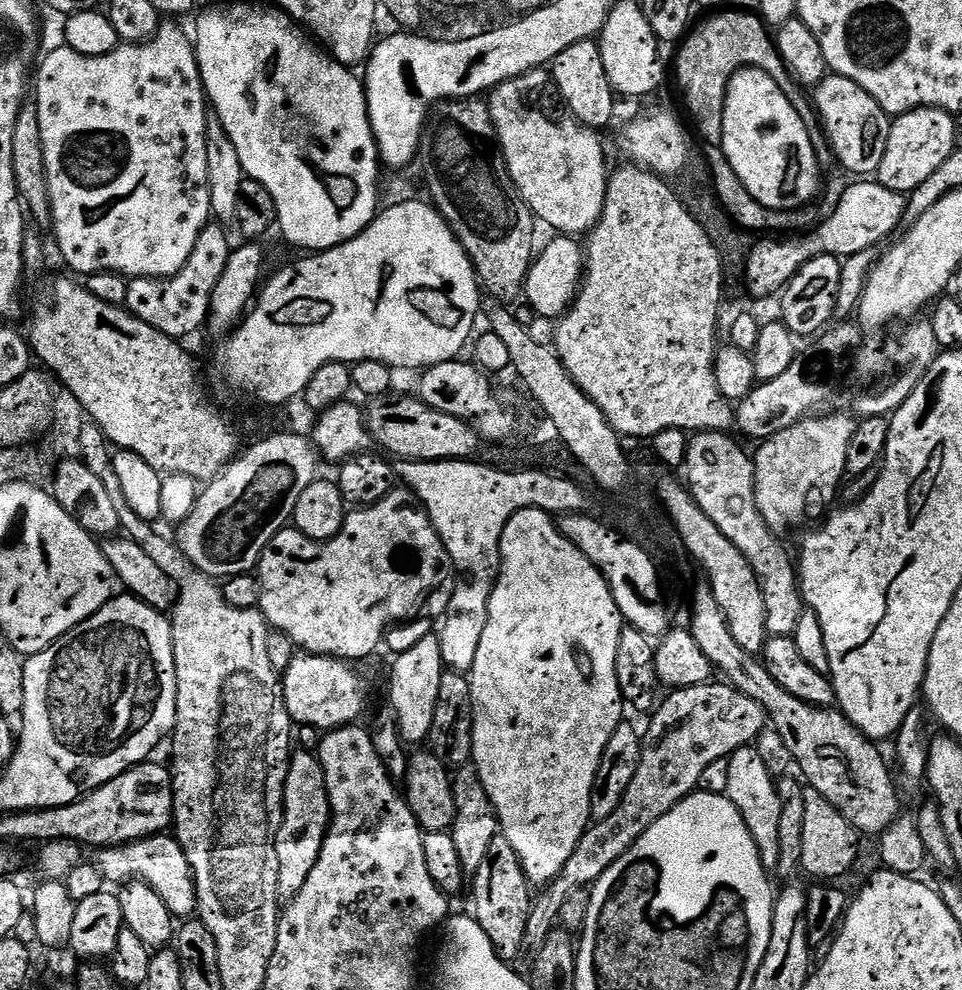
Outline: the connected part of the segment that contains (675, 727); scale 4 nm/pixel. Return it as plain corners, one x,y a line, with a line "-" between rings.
709,682
706,684
699,684
696,687
675,689
674,691
671,691
668,694
669,697
664,702
662,700
659,703
659,706
655,709
655,712
657,711
656,714
653,716
647,730
644,730
642,736
643,752
640,755
638,771
634,776
634,780
633,782
631,782
624,799
619,804
618,808
614,810
614,813
610,814
608,819
595,821
587,829
587,831
584,832
583,838
579,840
578,846
575,847
574,852
570,856
570,861
566,862
566,866
563,868
562,872
560,872
559,875
556,876
555,879
553,879
549,885
547,885
546,889
543,889
541,891
543,892
541,895
539,893
533,899
530,918
526,922
526,934
522,937
522,946
520,947
520,952
516,956
516,959
514,961
514,967
517,972
521,974
531,973
532,967
534,966
534,962
538,958
538,954
542,950
543,944
546,943
546,938
553,930
555,930
558,927
557,922
559,921
564,902
566,902
567,898
569,898
569,896
573,894
573,892
579,889
585,889
586,887
589,887
590,885
594,884
595,880
597,880
598,877
600,877
601,874
603,874
605,870
608,869
610,865
614,863
614,861
617,861
618,858
620,858
622,854
624,854
626,850
628,850
630,846
632,846
634,842
636,842
637,839
640,838
642,834
644,834
646,830
648,830
650,826
652,826
654,822
658,820
658,818
664,817
666,813
668,813
673,808
673,806
679,804
681,800
684,800
685,797
687,797
688,795
691,795
692,792
694,792
699,787
702,773
704,770
706,770
706,767
710,766
710,764
713,762
727,759
740,748
744,748
748,745
751,745
757,739
757,737
760,736
761,732
763,732
764,729
767,727
768,719
763,706
758,704
756,700
750,698
750,696
746,696
746,694
740,692
735,687
726,682
721,682
721,684
716,683
717,682

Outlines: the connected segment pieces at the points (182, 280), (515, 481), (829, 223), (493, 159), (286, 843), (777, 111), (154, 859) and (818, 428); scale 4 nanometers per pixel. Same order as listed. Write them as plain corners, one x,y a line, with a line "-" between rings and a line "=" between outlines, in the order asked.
209,223
202,230
188,264
182,266
178,274
168,276
165,280
155,280
153,276
129,279
126,290
128,311
142,318
146,326
154,326
154,330
162,330
162,334
173,338
192,336
200,327
203,329
208,322
211,295
214,294
214,288
234,249
233,242
228,241
228,236
223,231
227,232
219,223
=
409,460
399,465
399,479
416,493
416,499
434,522
450,554
453,569
457,573
464,572
465,578
468,579
455,581
451,589
452,597
448,600
448,609
444,612
444,625
441,628
439,625
438,628
445,669
468,674
474,666
474,658
478,655
478,642
482,642
482,630
486,630
490,594
496,585
497,576
500,575
500,543
506,530
506,522
510,522
510,518
514,518
518,510
527,508
540,508
549,514
585,511
584,492
574,481
567,480
564,476
555,476
552,472
530,471
488,468
481,462
472,460
=
864,178
861,179
859,182
852,182
856,184
848,184
847,187
844,189
844,193
841,196
841,201
834,205
834,207
831,209
833,212
830,213
830,211
827,213
826,219
817,224
814,230
809,231
807,234
801,235
799,238
770,238
774,240
768,240
765,242
765,244
760,244
751,249
748,253
748,263
746,265
746,288
749,293
753,292
756,296
768,296
771,294
771,292
779,293
781,290
787,288
788,283
796,277
798,274
798,270
802,265
804,265
806,262
810,262
814,259
815,256
835,256
837,258
843,258
846,256
853,256
854,254
858,254
862,250
866,250
867,248
876,248
877,246
880,246
880,243
883,242
884,239
887,238
888,235
891,234
892,231
895,230
896,227
901,227
901,225
904,224
904,206
906,203
906,196
905,193
902,192
895,192
894,190
890,190
886,186
882,186
878,182
873,182
871,179
=
469,98
467,100
446,100
435,107
428,113
428,122
424,125
424,132
420,135
420,151
418,153
419,163
424,163
424,176
428,179
428,192
431,203
437,212
448,221
452,227
452,234
460,240
460,244
468,252
468,257
472,259
472,267
476,269
476,278
480,281
481,289
487,295
493,296
501,302
511,302
510,300
521,299
524,283
528,277
528,271
532,269
534,259
534,248
532,252
532,243
536,240
536,226
538,220
533,216
531,209
526,202
519,196
514,182
511,180
510,170
507,169
507,162
504,161
504,155
500,151
500,143
496,137
496,130
492,125
491,112
487,103
480,98
=
293,751
288,764
284,787
284,813
276,835
278,850
278,890
285,901
293,900
306,886
306,878
314,870
322,854
328,825
332,822
332,807
328,791
324,789
324,767
315,751
=
743,68
734,74
726,94
726,110
722,122
722,138
719,146
724,149
728,163
741,179
742,186
762,206
774,211
793,211
811,205
820,192
820,162
812,145
809,125
798,118
798,110
790,106
790,98
782,94
778,82
757,68
=
175,835
147,836
145,840
136,840
132,844
103,849
99,856
98,867
109,885
123,886
130,880
144,880
154,890
158,890
158,898
166,902
173,917
188,918
197,911
196,880
192,876
190,862
=
813,414
807,420
799,420
794,426
774,434
757,447
760,449
754,452
756,501
762,518
773,532
784,534
787,528
802,523
804,516
815,522
825,519
826,513
837,503
835,500
838,500
838,489
842,484
840,479
844,480
846,476
846,454
856,425
857,421
848,414

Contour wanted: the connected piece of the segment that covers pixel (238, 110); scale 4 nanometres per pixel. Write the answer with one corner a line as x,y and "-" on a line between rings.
220,4
217,8
206,9
196,20
194,47
200,77
204,83
204,95
208,98
211,111
220,119
222,126
226,126
226,134
230,134
230,142
234,142
234,150
238,150
245,177
262,182
262,186
270,190
276,207
276,222
279,231
284,231
285,238
300,248
308,248
304,250
323,250
345,244
346,241
354,239
359,232
363,232
378,211
378,153
372,123
368,117
368,95
364,92
363,79
359,75
356,77
351,67
333,60
301,25
275,6
267,8
264,4

